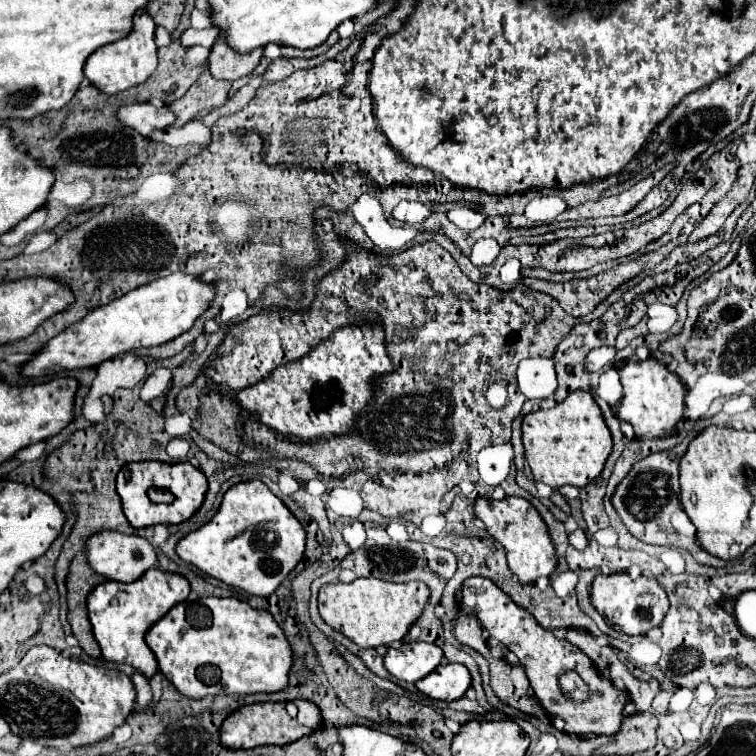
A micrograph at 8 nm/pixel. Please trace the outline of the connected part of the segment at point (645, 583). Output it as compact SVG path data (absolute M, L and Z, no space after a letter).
M627 572L595 576L591 586L591 602L599 614L605 614L605 618L615 630L621 630L623 634L629 636L637 636L637 634L643 636L647 630L659 626L669 610L667 594L655 578L639 576L637 580L631 580Z

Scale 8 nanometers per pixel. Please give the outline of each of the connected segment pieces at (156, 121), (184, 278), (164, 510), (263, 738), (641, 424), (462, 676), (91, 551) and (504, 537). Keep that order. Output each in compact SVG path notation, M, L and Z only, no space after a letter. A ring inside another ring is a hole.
M131 104L119 108L119 120L143 136L151 136L155 130L165 130L171 126L177 116L169 108L155 108L153 104Z
M175 272L171 276L153 280L147 286L131 290L129 294L97 308L83 320L71 324L57 334L33 360L25 362L25 376L47 376L61 370L75 370L87 366L99 366L103 360L115 358L129 350L151 348L175 340L187 332L199 316L203 316L215 300L215 286L199 276Z
M131 462L121 468L117 476L117 492L123 502L123 512L133 528L149 528L157 524L181 524L189 520L201 506L207 494L207 478L201 470L193 468L189 462L167 464L167 462ZM161 486L175 494L173 504L151 504L147 498L147 488Z
M297 700L297 708L299 708L299 714L295 718L291 718L285 710L285 704L265 702L265 704L243 706L243 708L231 712L231 716L223 722L221 744L227 748L255 748L255 746L265 746L265 744L285 746L285 744L299 740L301 736L311 736L313 732L323 728L321 710L313 702Z
M655 358L627 362L619 374L623 384L623 398L617 408L617 416L635 428L637 438L663 438L673 432L677 422L683 420L685 412L685 384L679 380L679 376L665 364L659 364Z
M441 664L429 676L415 682L415 686L433 700L453 702L465 696L471 688L471 674L463 664Z
M99 532L95 536L91 536L91 540L85 544L85 552L89 556L89 564L91 568L95 568L95 572L103 574L107 580L115 580L115 582L137 582L147 570L157 568L157 554L155 548L141 536L127 536L121 532Z
M505 496L503 500L493 498L477 498L475 514L487 526L487 532L499 540L507 550L507 562L513 574L519 576L521 582L535 582L541 576L551 576L557 570L557 554L555 544L547 532L547 524L543 522L537 508L525 500L515 496Z

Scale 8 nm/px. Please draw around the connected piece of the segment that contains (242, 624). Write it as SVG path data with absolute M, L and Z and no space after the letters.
M201 598L197 602L183 602L171 608L159 622L151 626L145 636L147 646L153 650L161 674L173 682L173 686L189 698L205 698L215 694L249 696L249 694L273 694L283 692L289 684L293 666L293 648L287 642L281 626L269 610L251 608L237 598Z

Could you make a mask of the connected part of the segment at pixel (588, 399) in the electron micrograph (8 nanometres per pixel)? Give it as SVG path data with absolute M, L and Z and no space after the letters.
M577 390L553 408L537 410L523 418L523 446L537 482L545 482L555 490L563 484L583 488L601 474L613 450L613 438L595 398Z

